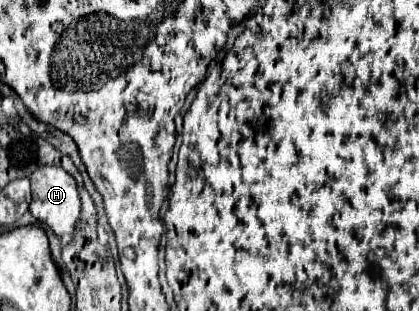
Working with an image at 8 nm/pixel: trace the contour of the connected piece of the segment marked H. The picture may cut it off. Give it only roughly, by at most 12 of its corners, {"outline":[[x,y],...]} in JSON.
{"outline":[[60,165],[30,175],[30,213],[58,237],[82,213],[76,179]]}

